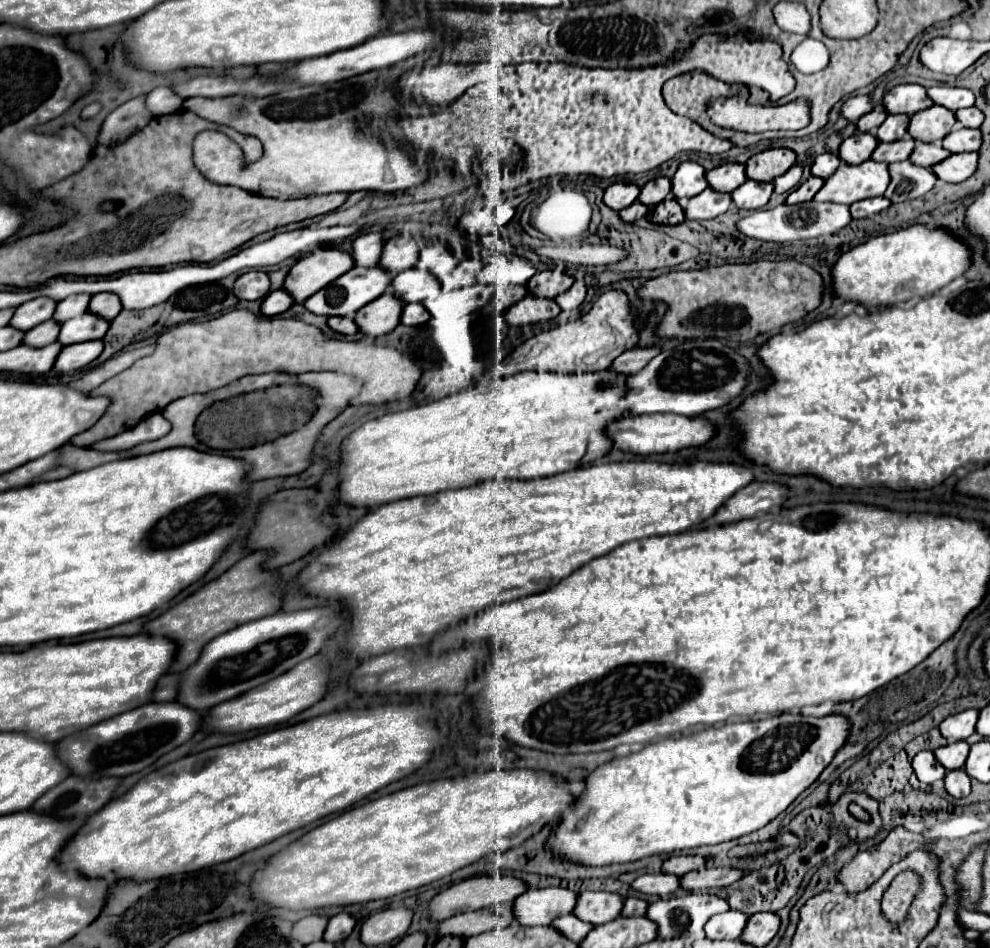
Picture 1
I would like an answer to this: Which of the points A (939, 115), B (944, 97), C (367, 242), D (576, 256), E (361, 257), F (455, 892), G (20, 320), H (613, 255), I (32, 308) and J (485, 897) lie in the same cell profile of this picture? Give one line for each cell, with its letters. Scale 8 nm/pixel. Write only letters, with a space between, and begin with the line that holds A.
A
B
C E
D H
F J
G I

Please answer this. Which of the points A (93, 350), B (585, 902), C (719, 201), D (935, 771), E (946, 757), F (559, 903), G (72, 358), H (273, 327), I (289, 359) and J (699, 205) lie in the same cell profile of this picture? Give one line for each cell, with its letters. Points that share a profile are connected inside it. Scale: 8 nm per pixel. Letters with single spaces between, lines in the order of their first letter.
A G
B
C J
D
E
F
H I

